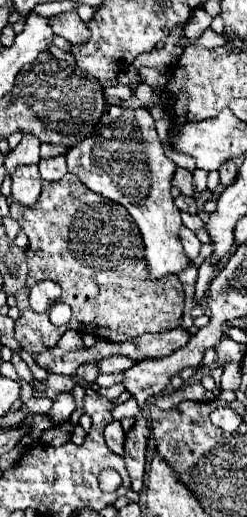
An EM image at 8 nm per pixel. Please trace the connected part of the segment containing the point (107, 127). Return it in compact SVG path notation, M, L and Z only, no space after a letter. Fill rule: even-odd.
M107 107L97 125L97 135L91 135L71 147L69 171L85 183L87 189L123 205L139 225L145 241L147 267L151 277L159 279L169 273L179 273L189 265L189 257L179 241L181 213L171 197L171 179L175 163L167 159L163 143L157 137L155 121L147 109Z

